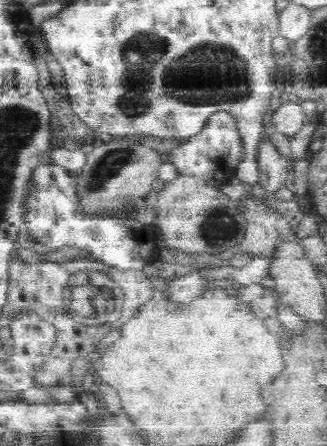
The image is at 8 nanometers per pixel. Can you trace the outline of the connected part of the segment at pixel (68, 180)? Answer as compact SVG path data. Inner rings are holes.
M58 165L35 169L34 189L27 200L25 228L36 234L41 244L47 244L51 248L59 248L61 244L75 244L89 248L93 252L93 258L105 264L117 268L142 269L143 264L151 260L156 250L154 244L158 237L156 224L145 225L137 219L138 204L112 217L85 218L79 214L75 184L76 178Z

